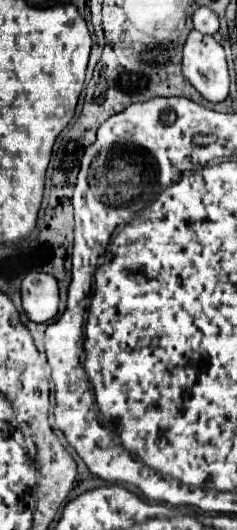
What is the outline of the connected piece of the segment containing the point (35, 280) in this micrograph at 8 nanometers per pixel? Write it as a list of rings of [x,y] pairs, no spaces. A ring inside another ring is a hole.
[[[28,273],[22,281],[22,309],[28,321],[48,323],[58,313],[58,285],[48,273]]]

